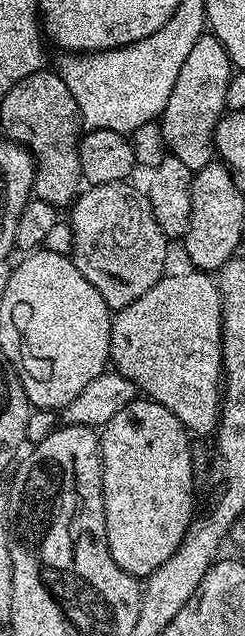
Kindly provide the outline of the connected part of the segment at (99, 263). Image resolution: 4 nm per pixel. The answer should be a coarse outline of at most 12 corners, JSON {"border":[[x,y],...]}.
{"border":[[131,182],[71,204],[78,273],[113,312],[164,278],[170,239]]}

